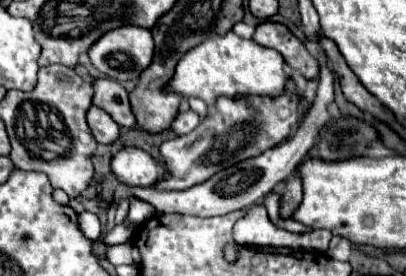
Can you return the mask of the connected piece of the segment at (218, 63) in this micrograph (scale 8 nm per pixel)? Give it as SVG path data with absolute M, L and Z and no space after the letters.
M229 31L225 35L209 37L201 45L187 51L177 65L175 77L169 81L169 89L175 93L181 93L185 97L199 97L209 107L213 107L215 99L221 95L227 95L227 97L231 97L231 95L271 95L271 97L277 97L285 89L287 79L289 79L289 75L285 71L285 61L281 55L277 55L277 51L265 49L259 43L255 43L253 39L243 39L243 37L235 35L233 31Z

